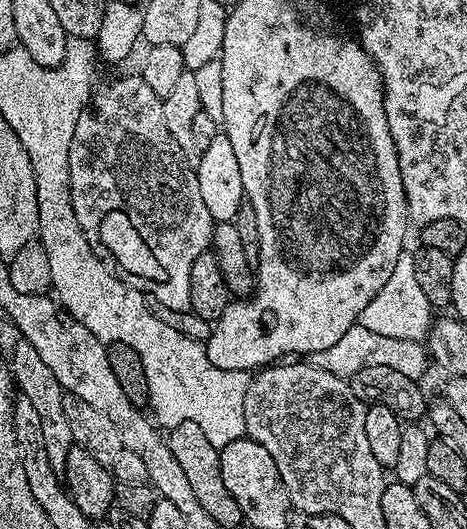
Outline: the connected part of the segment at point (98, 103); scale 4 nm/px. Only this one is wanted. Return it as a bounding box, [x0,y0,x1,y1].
[70,72,214,311]

